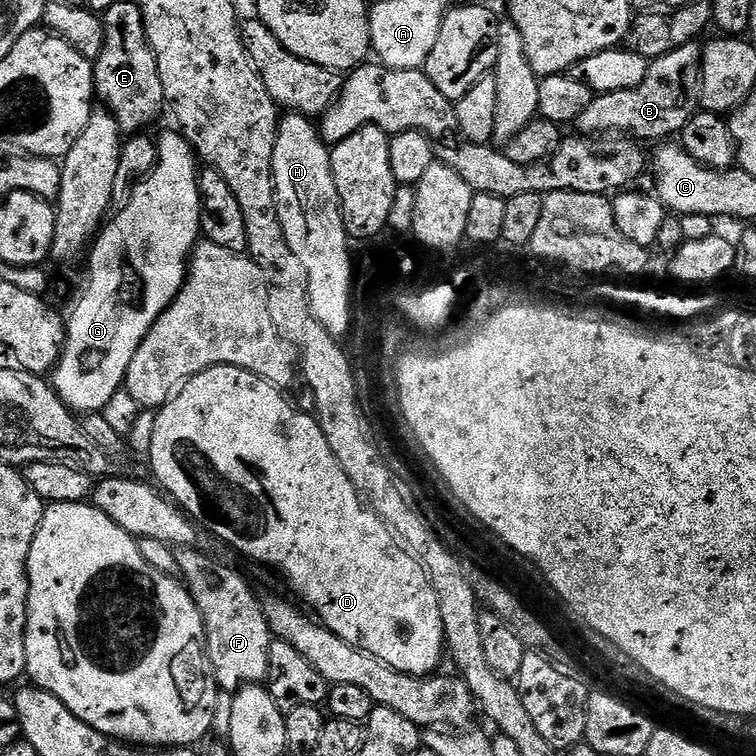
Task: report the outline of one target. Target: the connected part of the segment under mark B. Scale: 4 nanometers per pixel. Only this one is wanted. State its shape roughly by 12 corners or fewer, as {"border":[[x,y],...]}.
{"border":[[699,43],[649,63],[642,86],[593,95],[585,136],[664,142],[700,108]]}

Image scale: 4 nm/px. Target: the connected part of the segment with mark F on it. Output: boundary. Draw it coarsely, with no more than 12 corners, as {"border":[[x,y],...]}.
{"border":[[193,545],[173,549],[228,694],[267,681],[274,639],[247,582]]}

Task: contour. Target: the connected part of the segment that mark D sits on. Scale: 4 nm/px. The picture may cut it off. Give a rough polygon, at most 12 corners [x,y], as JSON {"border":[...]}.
{"border":[[238,366],[156,412],[201,529],[342,642],[445,659],[434,586],[315,415]]}

